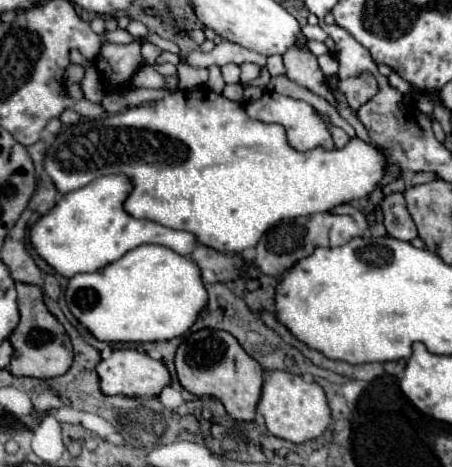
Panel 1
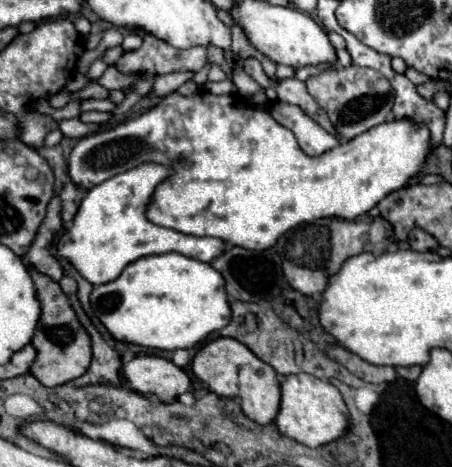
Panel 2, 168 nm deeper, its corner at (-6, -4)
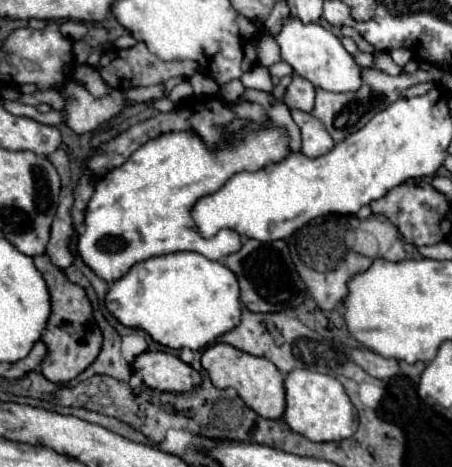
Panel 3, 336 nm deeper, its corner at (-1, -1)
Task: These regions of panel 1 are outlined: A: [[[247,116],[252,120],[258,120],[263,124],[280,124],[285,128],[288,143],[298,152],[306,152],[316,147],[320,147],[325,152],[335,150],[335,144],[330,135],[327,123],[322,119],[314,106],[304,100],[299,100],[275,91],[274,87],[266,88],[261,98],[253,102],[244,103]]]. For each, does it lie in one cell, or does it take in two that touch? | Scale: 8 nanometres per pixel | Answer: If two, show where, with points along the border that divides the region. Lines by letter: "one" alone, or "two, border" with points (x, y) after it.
A: one

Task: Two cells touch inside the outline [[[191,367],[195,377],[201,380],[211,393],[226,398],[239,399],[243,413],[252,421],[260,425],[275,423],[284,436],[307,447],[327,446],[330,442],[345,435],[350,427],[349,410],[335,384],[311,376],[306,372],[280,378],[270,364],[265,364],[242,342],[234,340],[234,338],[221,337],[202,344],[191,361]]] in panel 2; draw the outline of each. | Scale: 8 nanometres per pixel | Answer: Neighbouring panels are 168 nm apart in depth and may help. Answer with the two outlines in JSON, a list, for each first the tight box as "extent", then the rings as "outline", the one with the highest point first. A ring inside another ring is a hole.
[{"extent":[191,337,281,425],"outline":[[[221,337],[200,346],[191,361],[191,371],[196,378],[217,396],[239,399],[243,413],[257,424],[268,425],[280,411],[281,381],[279,374],[256,357],[242,342]]]},{"extent":[273,372,350,448],"outline":[[[306,372],[282,378],[280,411],[273,420],[280,432],[310,448],[327,446],[340,439],[350,427],[349,410],[335,384]]]}]

